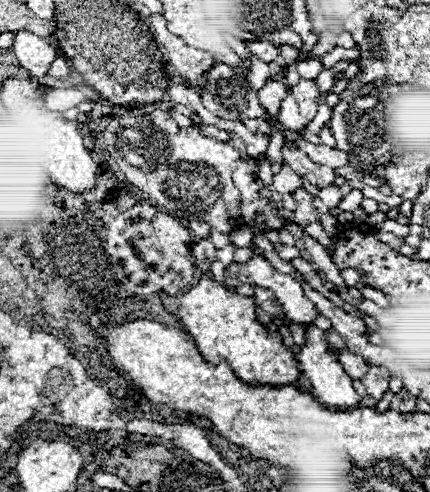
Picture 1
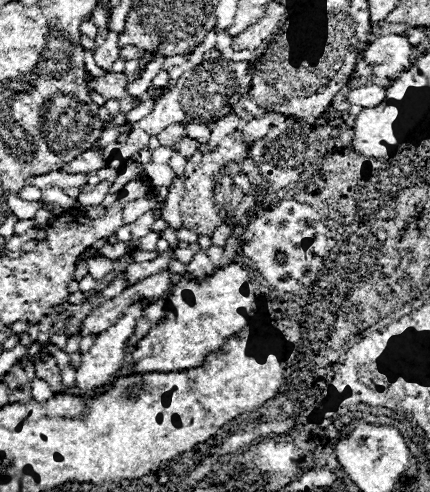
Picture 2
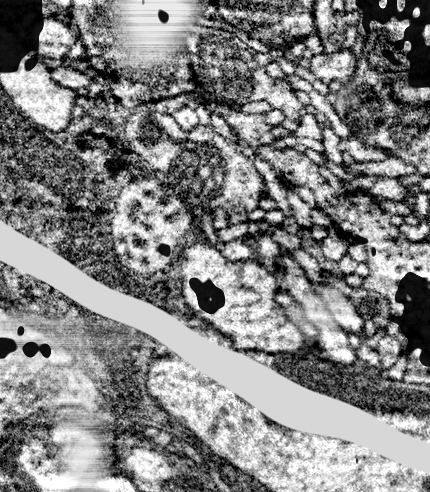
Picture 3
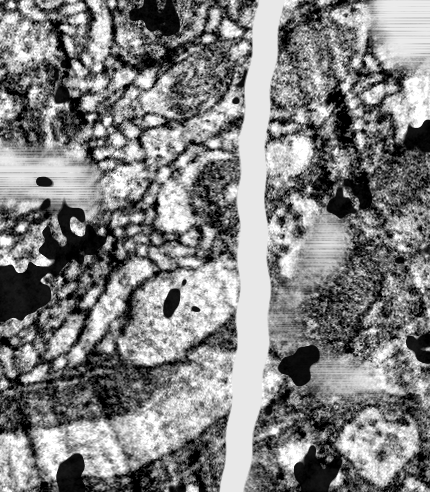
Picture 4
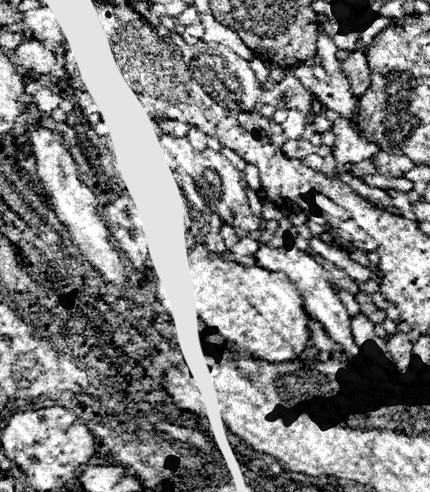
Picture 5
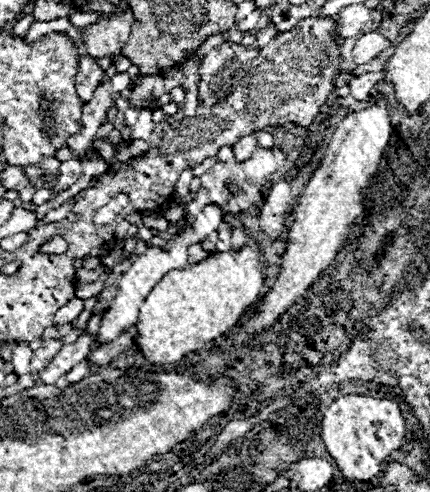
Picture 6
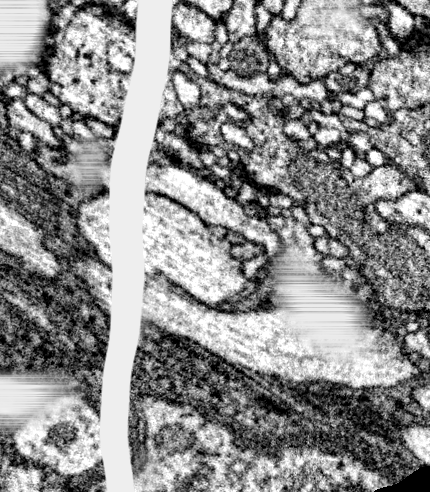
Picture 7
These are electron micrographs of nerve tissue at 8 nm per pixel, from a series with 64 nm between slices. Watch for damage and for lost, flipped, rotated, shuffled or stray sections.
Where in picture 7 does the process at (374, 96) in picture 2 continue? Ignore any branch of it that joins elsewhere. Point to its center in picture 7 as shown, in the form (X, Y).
(416, 342)

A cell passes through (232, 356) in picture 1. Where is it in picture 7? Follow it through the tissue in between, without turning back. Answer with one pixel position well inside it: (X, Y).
(158, 235)

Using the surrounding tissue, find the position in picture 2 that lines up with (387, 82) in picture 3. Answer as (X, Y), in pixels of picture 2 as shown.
(49, 98)

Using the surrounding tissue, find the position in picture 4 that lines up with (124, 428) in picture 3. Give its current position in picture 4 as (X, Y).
(319, 421)

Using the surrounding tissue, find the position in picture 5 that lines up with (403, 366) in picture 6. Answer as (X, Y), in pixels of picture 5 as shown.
(5, 374)

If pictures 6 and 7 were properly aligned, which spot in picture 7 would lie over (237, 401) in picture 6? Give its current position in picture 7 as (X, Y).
(61, 308)

